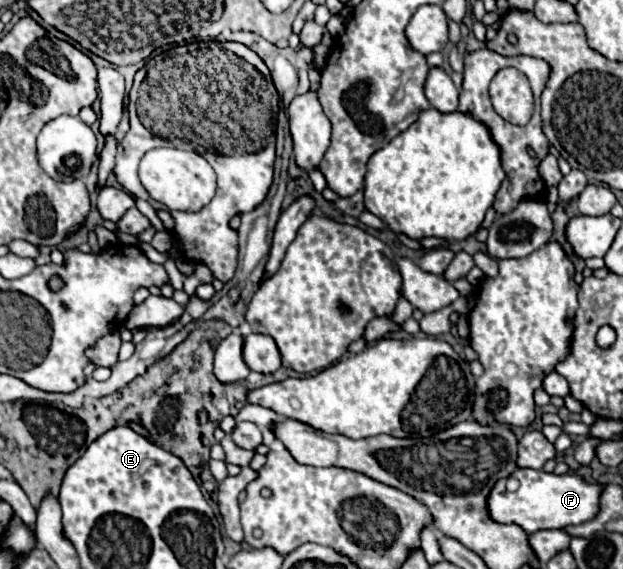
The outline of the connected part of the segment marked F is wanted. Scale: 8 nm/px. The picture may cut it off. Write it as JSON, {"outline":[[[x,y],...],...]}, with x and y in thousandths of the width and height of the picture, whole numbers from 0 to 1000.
{"outline":[[[831,822],[825,840],[835,847],[828,865],[815,865],[809,844],[799,844],[787,868],[787,907],[806,921],[831,921],[841,935],[854,938],[864,931],[899,931],[944,917],[963,900],[963,868],[970,851],[944,847],[928,833],[880,833],[873,826]]]}

